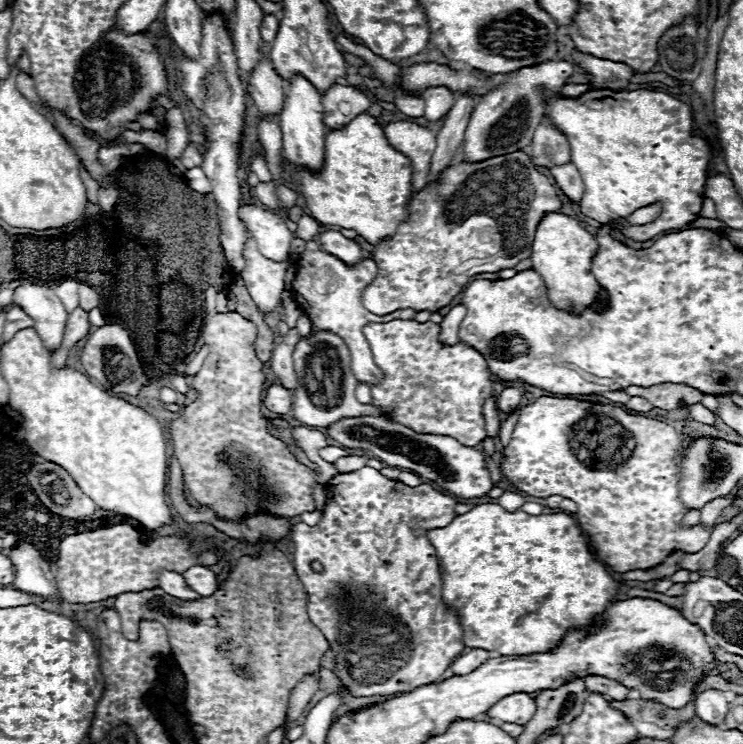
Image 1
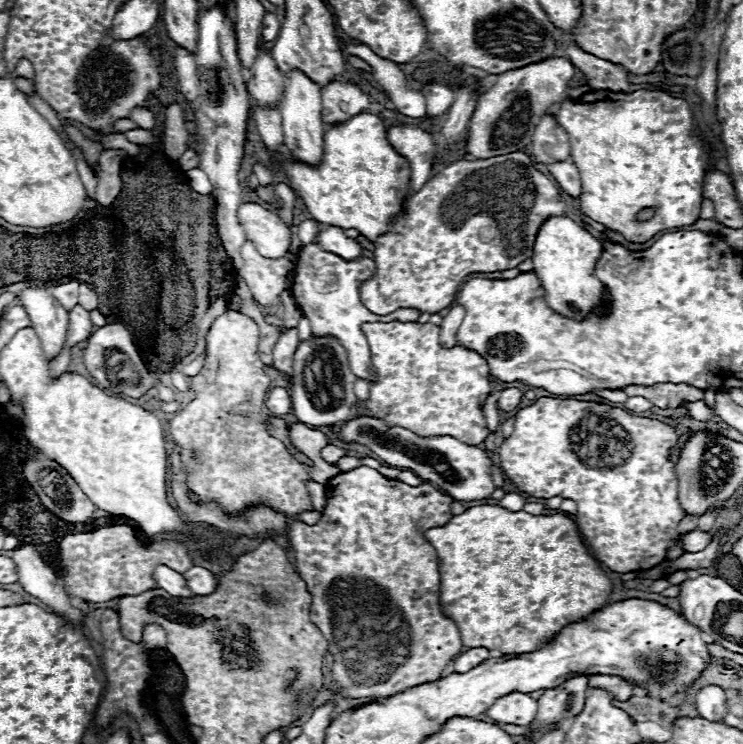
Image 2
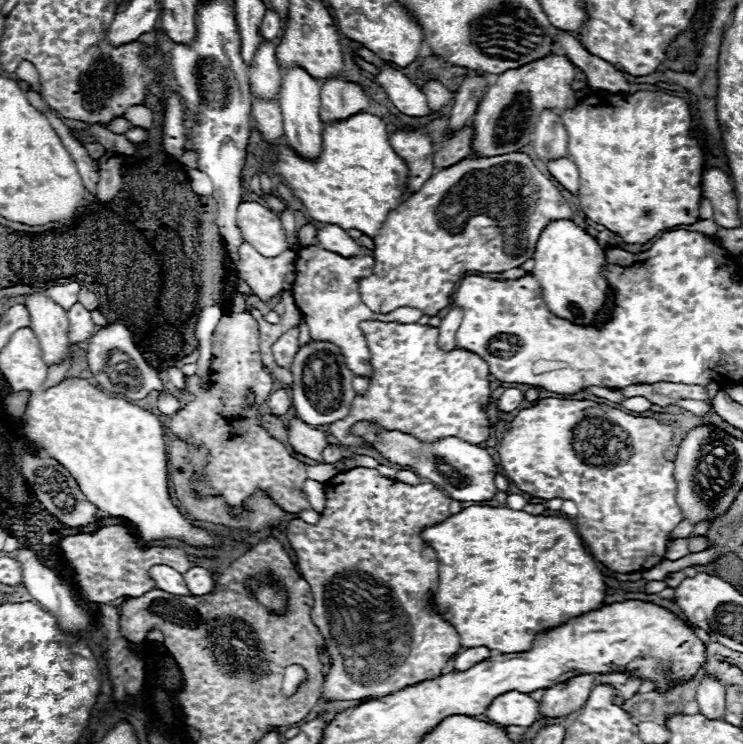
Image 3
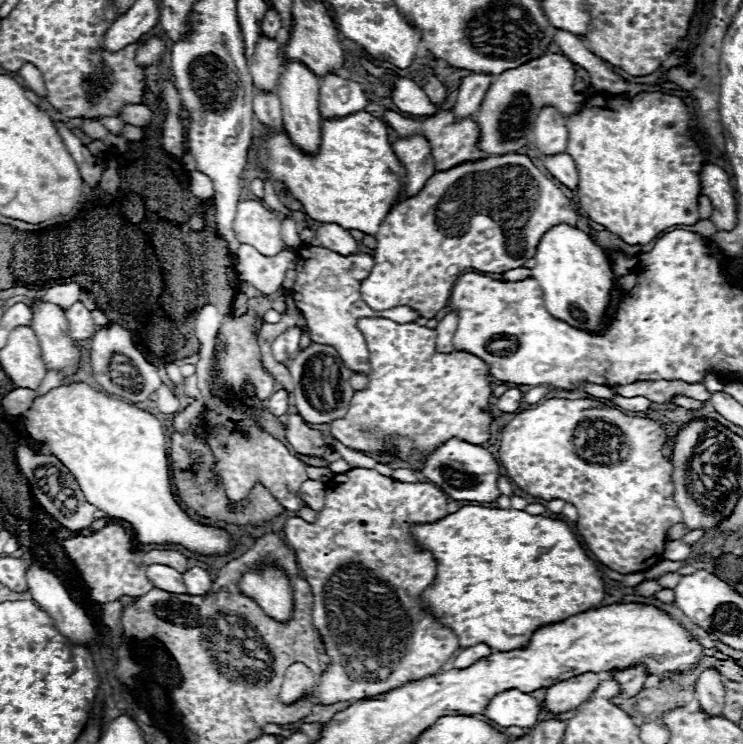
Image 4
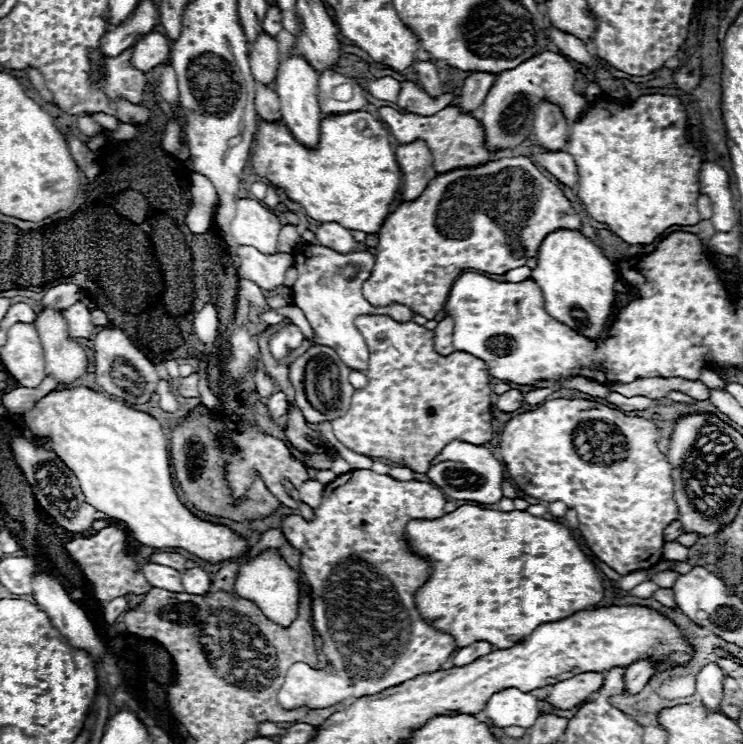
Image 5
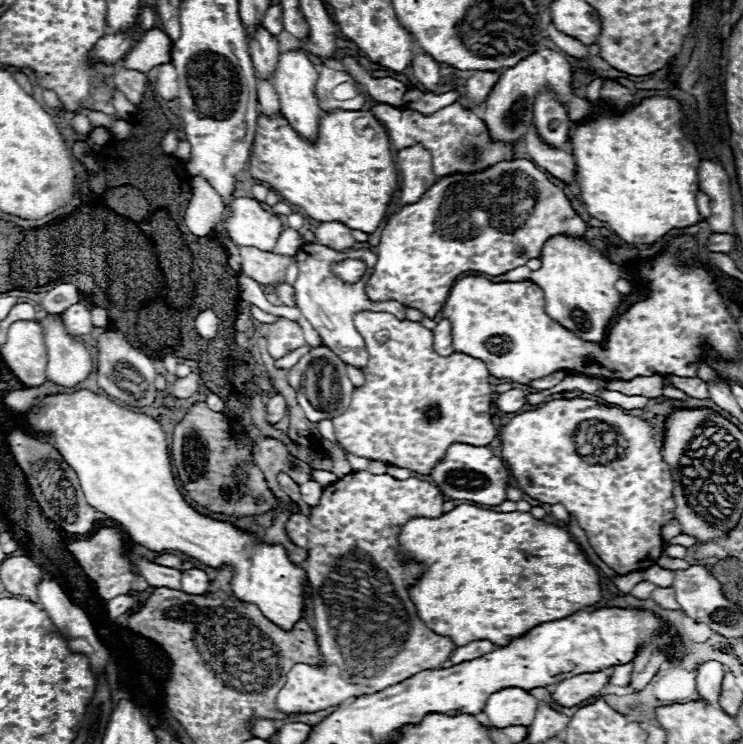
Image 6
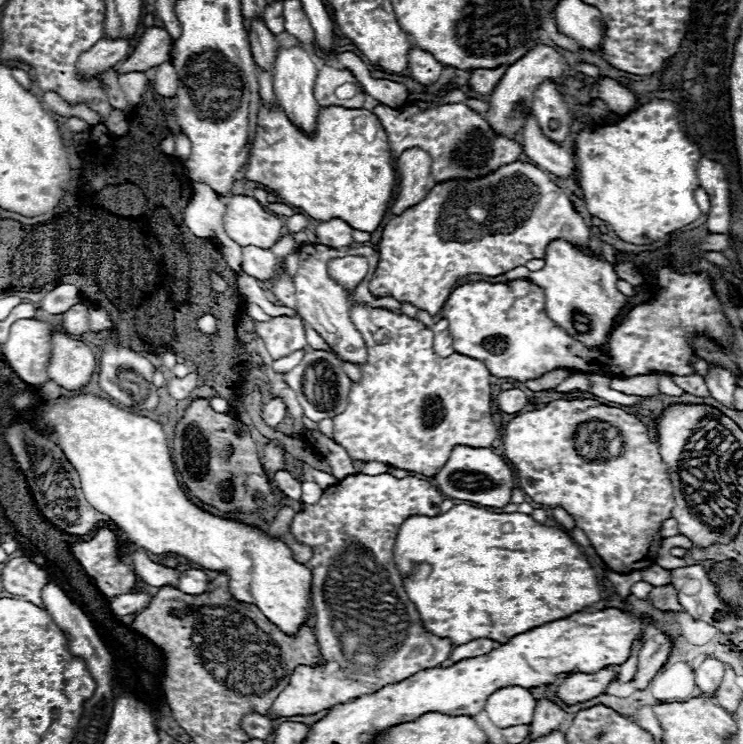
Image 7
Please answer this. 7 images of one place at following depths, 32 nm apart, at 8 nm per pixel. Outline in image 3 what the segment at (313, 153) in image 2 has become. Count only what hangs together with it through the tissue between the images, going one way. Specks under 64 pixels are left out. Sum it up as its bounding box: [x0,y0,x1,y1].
[278,66,324,160]

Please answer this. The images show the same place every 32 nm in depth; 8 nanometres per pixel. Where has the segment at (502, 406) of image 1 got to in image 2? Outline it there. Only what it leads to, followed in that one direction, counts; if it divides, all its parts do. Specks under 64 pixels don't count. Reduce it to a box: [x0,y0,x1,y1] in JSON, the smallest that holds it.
[498,388,522,412]

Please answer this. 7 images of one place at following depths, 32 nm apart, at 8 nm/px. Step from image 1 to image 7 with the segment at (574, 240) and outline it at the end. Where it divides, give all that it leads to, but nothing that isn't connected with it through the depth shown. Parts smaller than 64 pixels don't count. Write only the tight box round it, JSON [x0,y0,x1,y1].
[528,240,626,348]

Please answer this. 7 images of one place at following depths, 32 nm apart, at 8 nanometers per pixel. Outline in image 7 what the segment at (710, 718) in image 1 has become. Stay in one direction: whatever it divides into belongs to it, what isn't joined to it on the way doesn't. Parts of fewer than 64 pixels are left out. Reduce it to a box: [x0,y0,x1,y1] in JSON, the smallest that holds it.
[694,658,724,694]

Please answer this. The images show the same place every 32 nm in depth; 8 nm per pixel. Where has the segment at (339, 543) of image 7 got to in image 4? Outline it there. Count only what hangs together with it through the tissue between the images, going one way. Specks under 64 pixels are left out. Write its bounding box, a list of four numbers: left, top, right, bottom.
[280,468,460,706]

